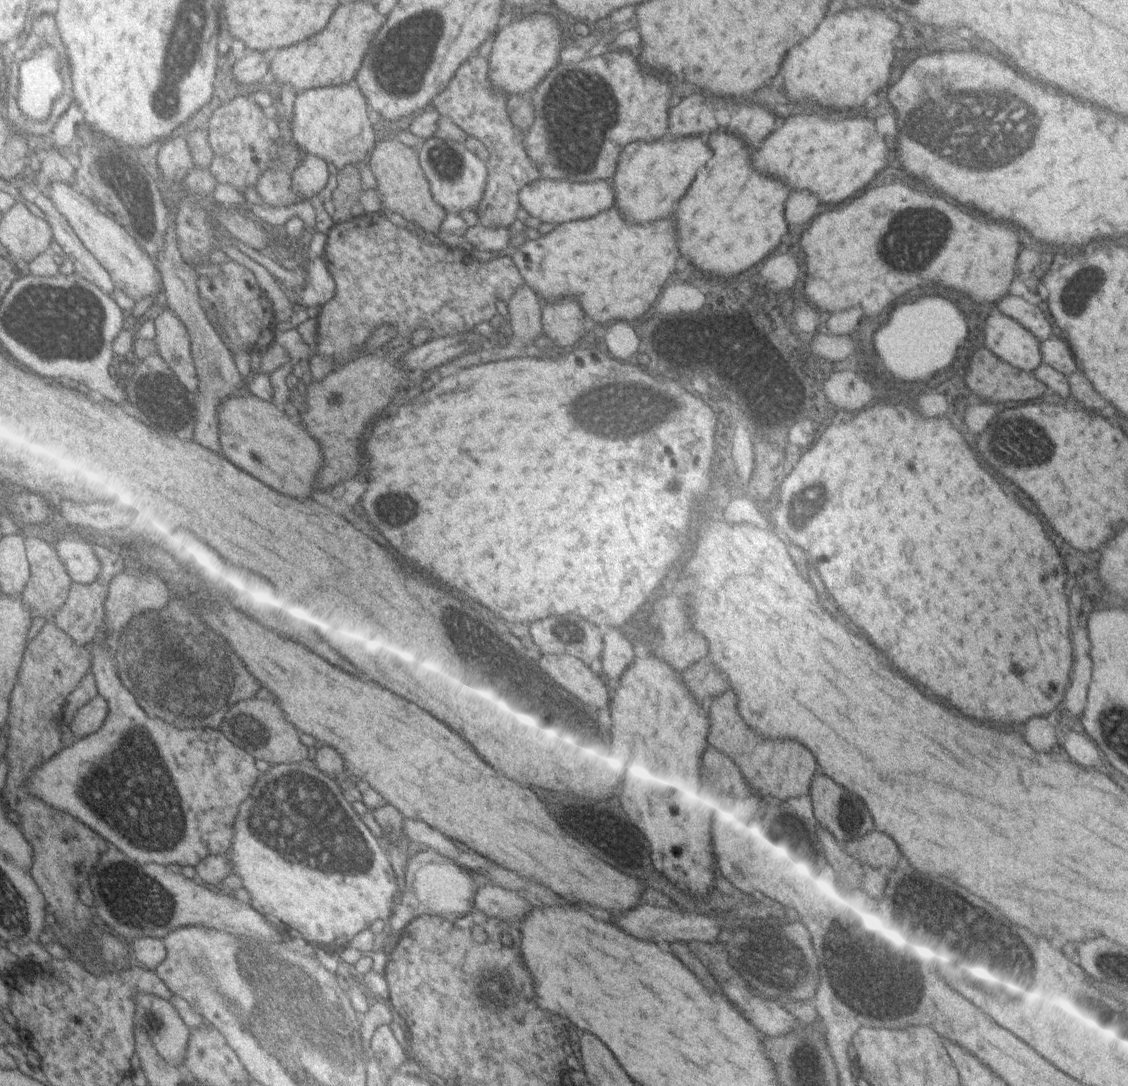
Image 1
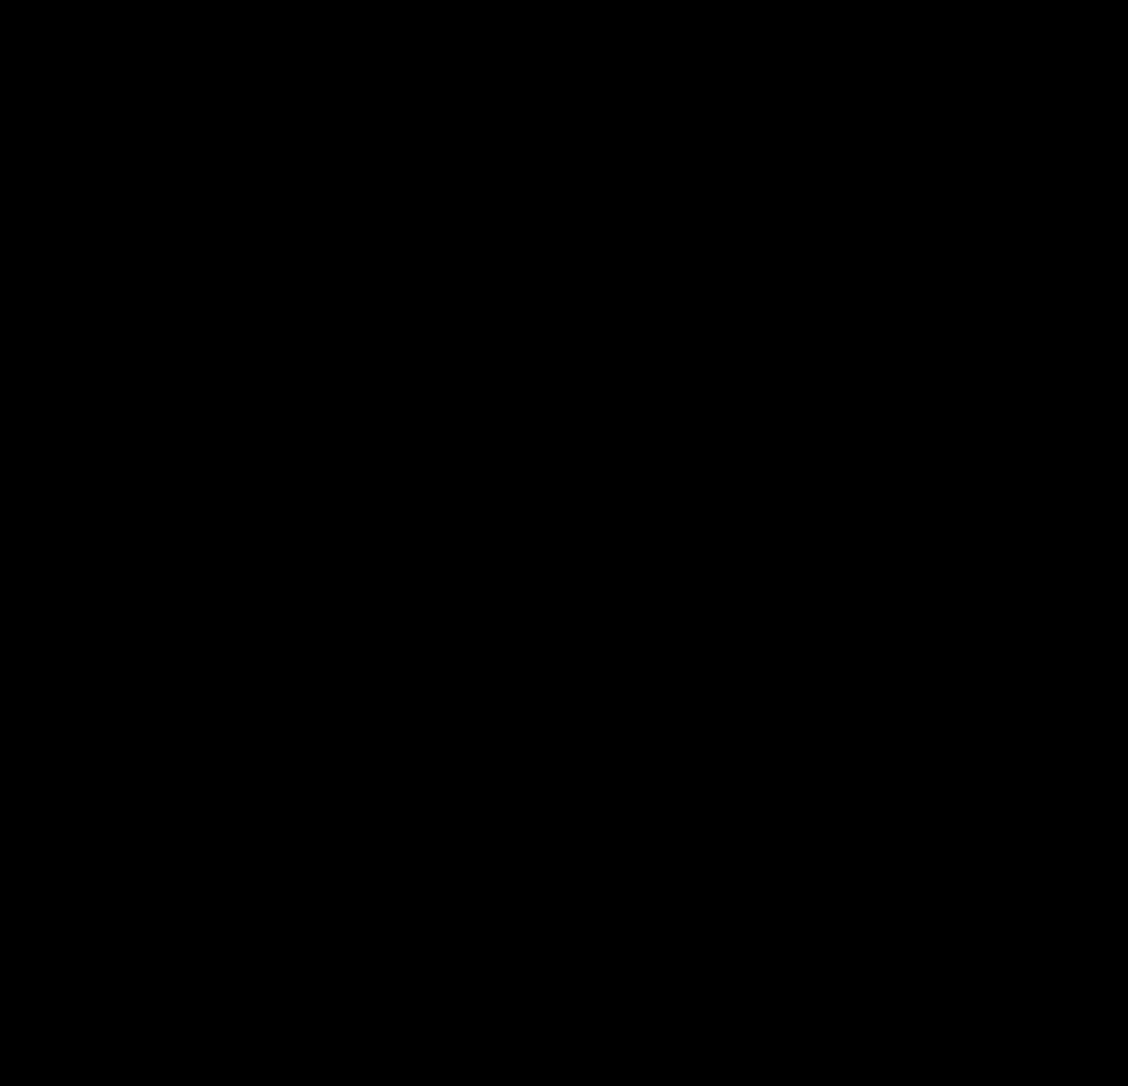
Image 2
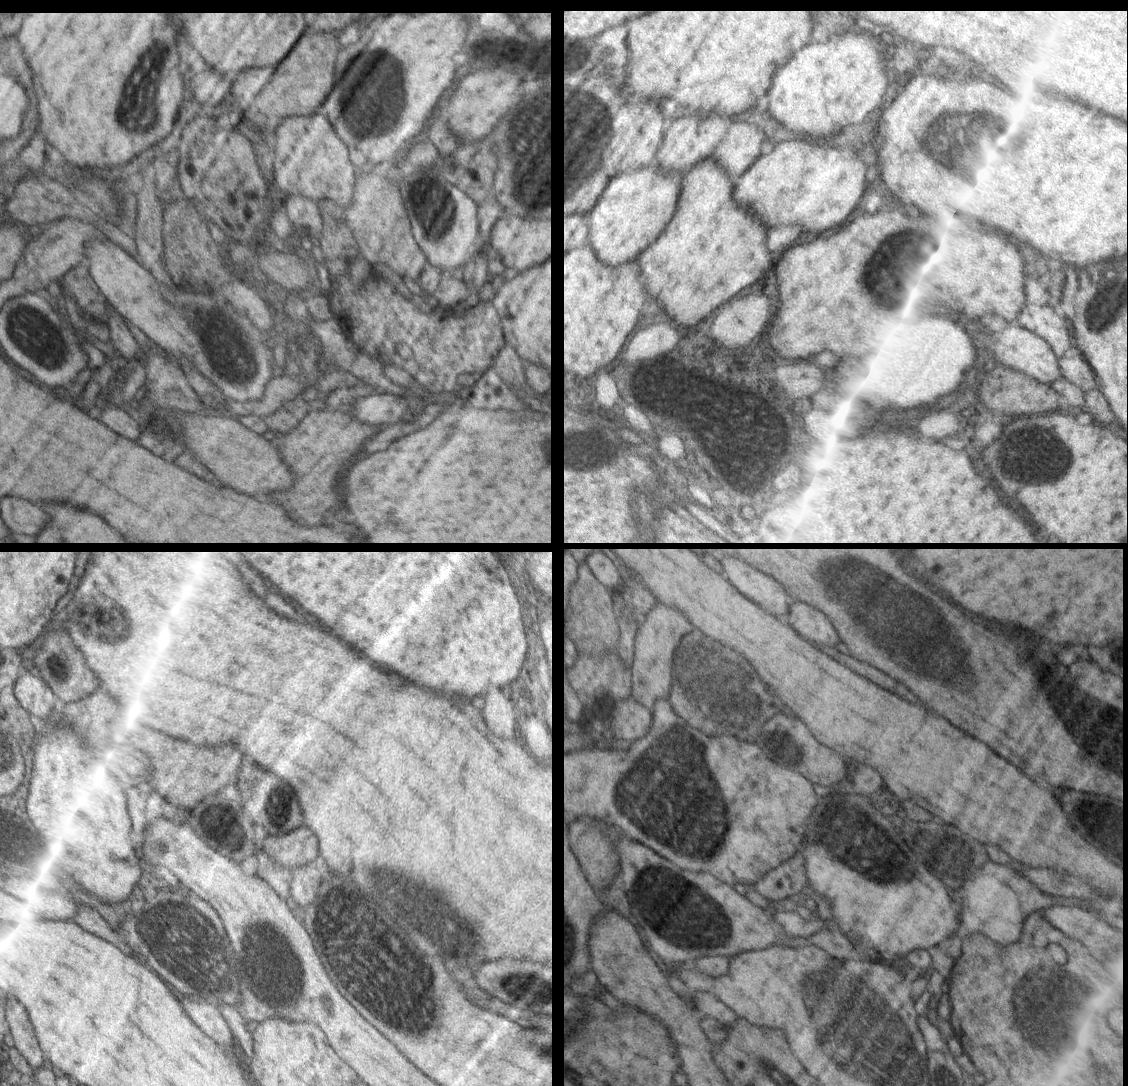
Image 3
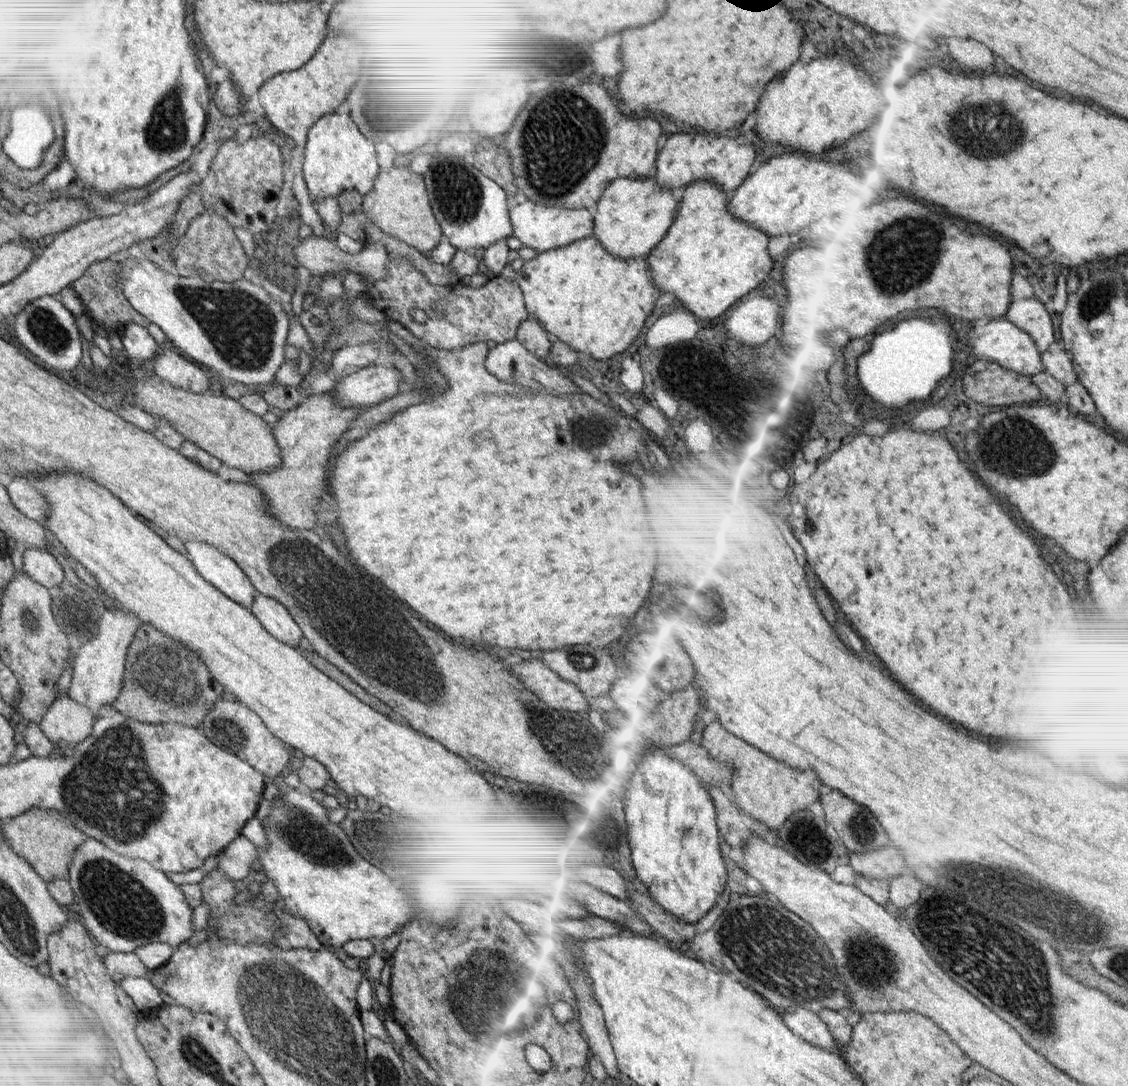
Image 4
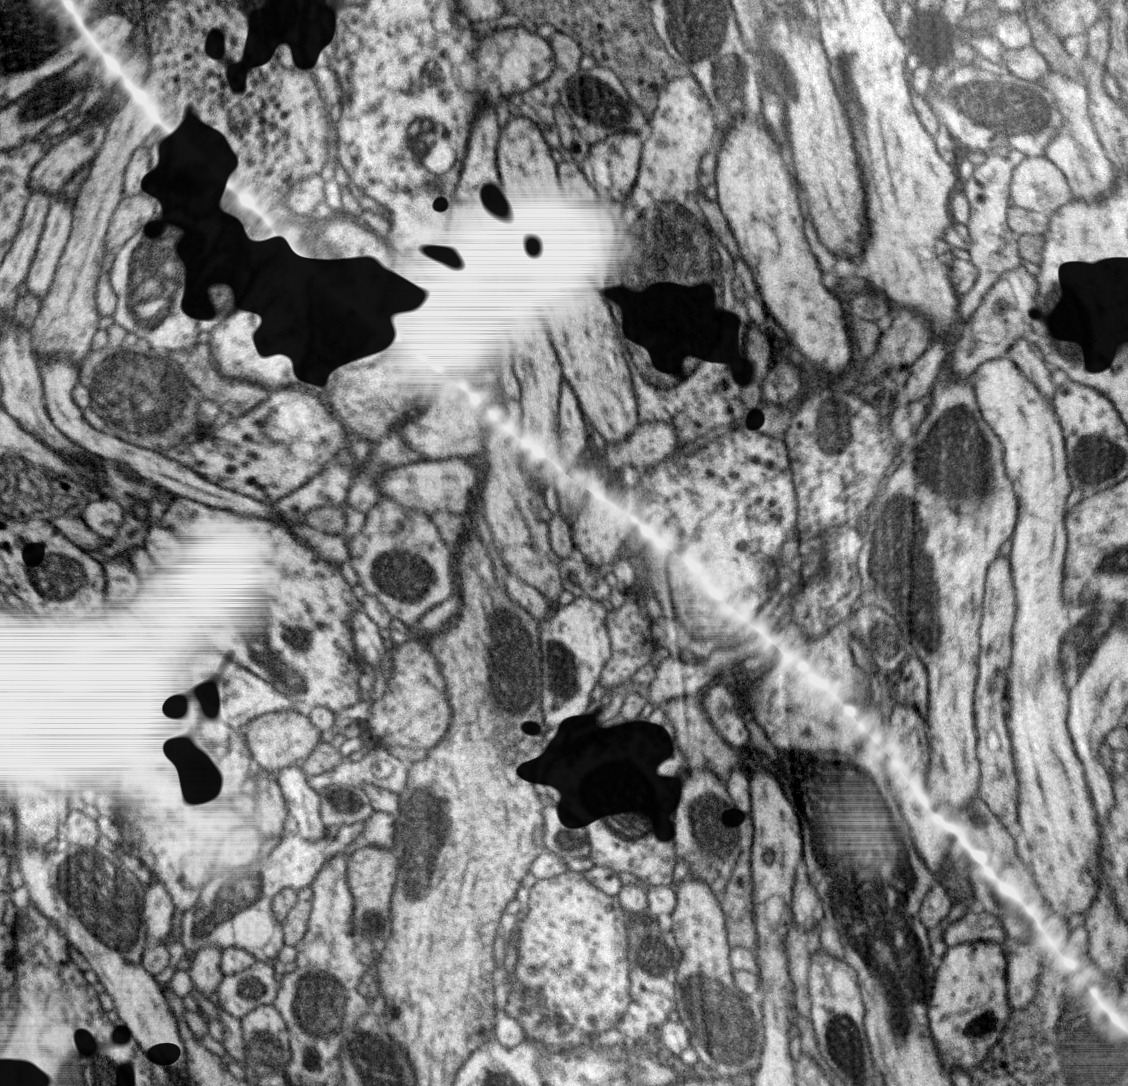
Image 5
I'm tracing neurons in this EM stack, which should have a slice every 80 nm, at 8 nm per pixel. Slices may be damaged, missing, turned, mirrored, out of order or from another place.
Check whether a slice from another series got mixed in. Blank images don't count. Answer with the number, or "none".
5

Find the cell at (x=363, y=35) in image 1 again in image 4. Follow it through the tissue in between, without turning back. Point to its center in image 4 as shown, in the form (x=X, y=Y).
(x=294, y=102)

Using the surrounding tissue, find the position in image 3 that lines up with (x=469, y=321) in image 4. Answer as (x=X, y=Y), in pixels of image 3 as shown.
(x=453, y=356)

